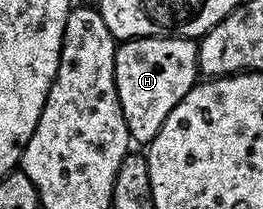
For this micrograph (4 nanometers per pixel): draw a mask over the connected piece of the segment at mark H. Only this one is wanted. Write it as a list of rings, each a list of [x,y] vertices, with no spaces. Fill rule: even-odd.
[[[154,37],[118,42],[115,85],[130,140],[134,144],[149,144],[159,133],[163,121],[167,121],[167,113],[179,105],[181,98],[193,88],[198,79],[197,43],[192,39]]]

